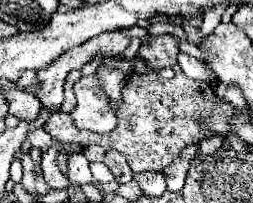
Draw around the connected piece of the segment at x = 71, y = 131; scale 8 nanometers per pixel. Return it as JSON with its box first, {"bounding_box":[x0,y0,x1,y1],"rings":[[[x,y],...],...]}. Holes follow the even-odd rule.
{"bounding_box":[43,35,235,173],"rings":[[[149,35],[141,47],[139,57],[155,67],[171,67],[175,71],[173,79],[161,79],[155,73],[133,73],[127,81],[127,87],[123,89],[123,105],[119,107],[119,125],[107,133],[107,135],[95,135],[91,131],[77,129],[71,121],[69,113],[53,111],[43,129],[57,141],[77,143],[81,147],[89,147],[91,143],[99,143],[105,149],[117,149],[125,153],[129,167],[139,171],[155,171],[161,173],[175,157],[179,157],[179,151],[187,147],[193,141],[203,141],[207,135],[223,135],[227,137],[231,133],[227,125],[227,117],[235,113],[231,105],[227,105],[223,99],[219,99],[211,85],[203,81],[189,79],[177,65],[177,37],[173,35],[161,35],[153,37]],[[149,105],[151,105],[151,121],[149,121]]]}

